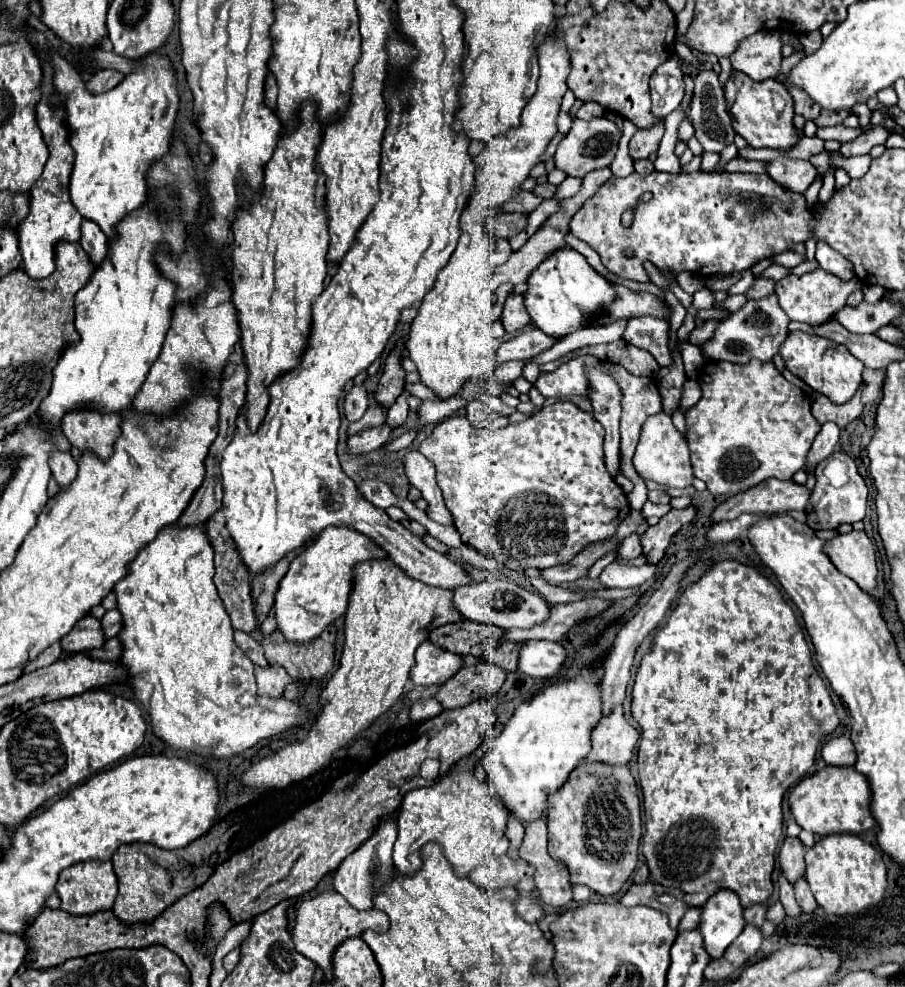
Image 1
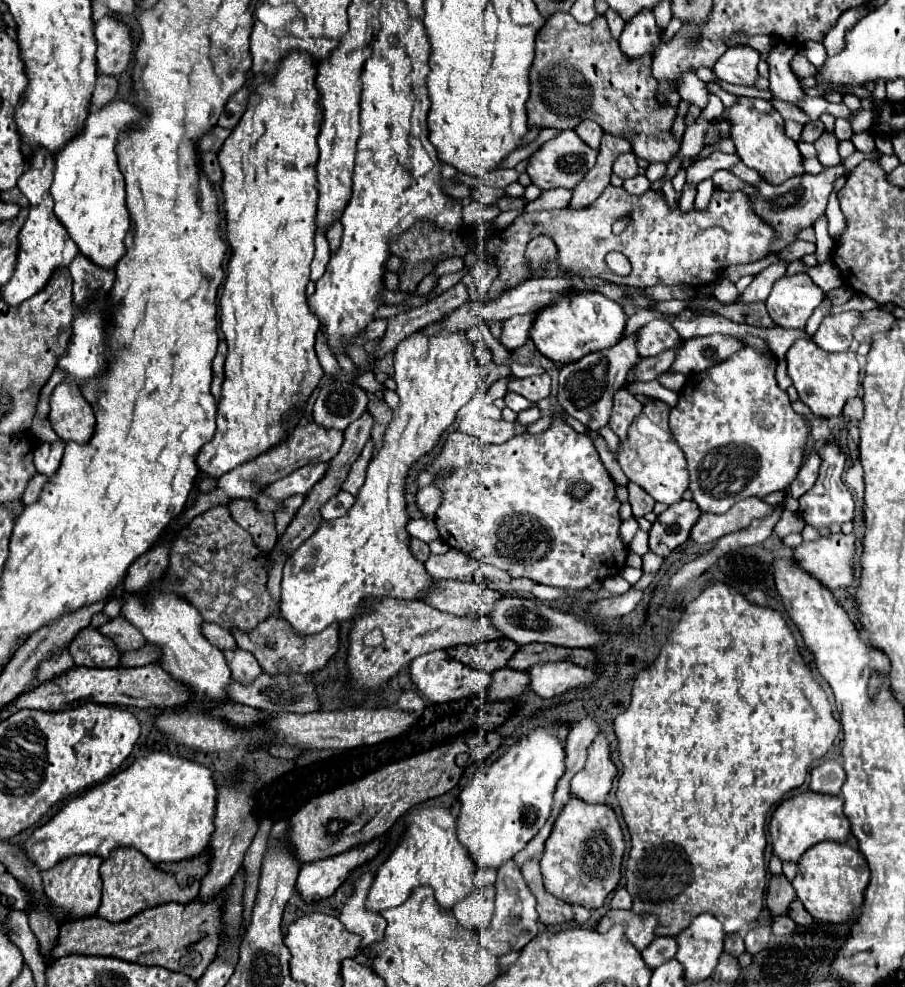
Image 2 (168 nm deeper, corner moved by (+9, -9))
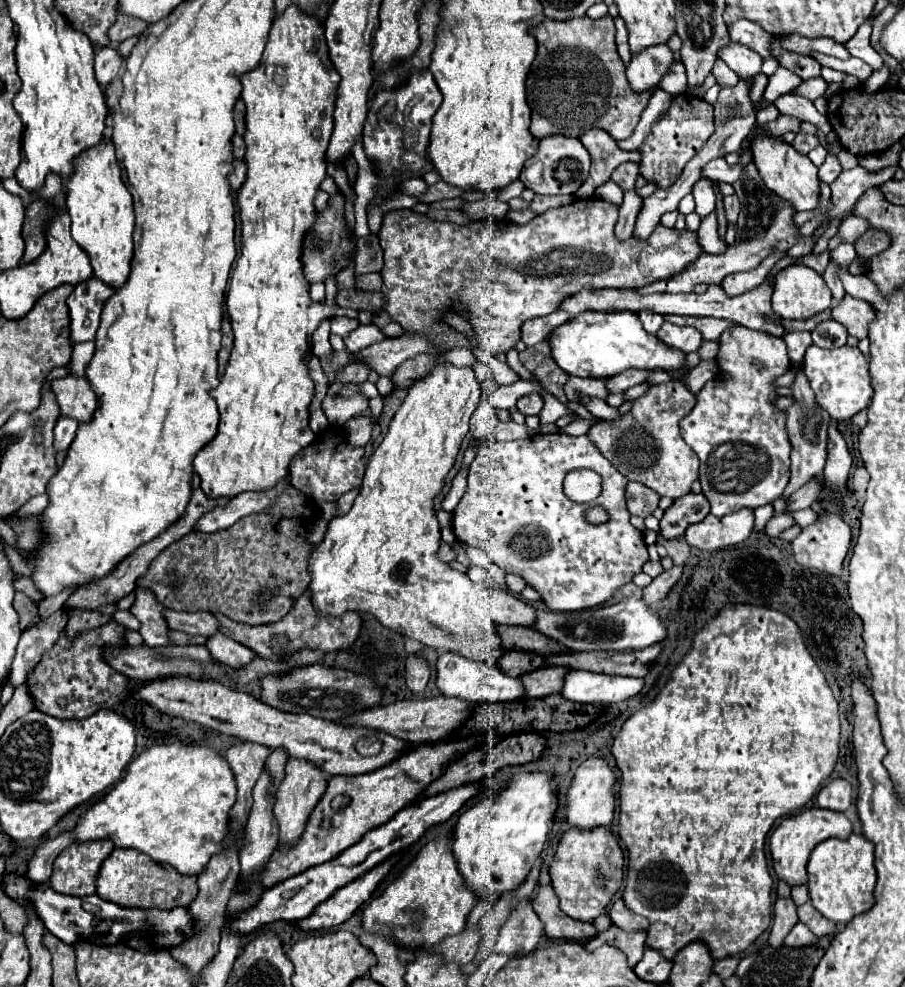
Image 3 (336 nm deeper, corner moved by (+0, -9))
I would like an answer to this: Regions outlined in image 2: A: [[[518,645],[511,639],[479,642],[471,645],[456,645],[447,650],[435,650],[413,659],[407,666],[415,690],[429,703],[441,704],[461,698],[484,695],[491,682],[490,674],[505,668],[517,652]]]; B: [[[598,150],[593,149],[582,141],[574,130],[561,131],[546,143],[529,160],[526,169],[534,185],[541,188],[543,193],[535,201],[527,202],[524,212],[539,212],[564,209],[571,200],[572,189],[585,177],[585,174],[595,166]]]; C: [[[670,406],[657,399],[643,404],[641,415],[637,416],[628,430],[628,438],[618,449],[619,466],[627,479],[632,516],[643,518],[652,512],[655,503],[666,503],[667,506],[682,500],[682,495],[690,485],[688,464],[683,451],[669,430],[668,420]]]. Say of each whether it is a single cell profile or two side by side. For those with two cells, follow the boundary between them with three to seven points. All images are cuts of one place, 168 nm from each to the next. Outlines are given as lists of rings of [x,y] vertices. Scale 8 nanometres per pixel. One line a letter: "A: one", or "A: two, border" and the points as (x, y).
A: two, border (446, 650), (452, 658), (489, 674)
B: two, border (543, 190), (553, 187), (563, 187), (571, 190)
C: two, border (629, 482), (638, 484), (655, 502)

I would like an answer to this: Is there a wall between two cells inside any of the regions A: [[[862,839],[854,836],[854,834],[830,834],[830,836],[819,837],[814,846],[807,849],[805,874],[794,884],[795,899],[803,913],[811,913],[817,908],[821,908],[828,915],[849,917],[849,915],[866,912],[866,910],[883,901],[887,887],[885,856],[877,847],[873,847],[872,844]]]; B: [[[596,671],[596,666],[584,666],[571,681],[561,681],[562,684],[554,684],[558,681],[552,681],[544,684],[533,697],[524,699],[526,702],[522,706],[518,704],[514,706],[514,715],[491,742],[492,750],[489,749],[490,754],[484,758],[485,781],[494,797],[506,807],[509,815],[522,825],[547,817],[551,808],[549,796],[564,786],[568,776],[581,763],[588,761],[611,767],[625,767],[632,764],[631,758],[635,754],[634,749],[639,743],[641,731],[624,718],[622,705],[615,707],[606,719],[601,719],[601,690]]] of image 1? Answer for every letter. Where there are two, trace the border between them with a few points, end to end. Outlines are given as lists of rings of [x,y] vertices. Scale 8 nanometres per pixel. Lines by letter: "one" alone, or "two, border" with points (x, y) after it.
A: two, border (803, 876), (811, 892), (819, 907)
B: two, border (600, 718), (591, 730), (590, 748), (585, 756), (585, 760)

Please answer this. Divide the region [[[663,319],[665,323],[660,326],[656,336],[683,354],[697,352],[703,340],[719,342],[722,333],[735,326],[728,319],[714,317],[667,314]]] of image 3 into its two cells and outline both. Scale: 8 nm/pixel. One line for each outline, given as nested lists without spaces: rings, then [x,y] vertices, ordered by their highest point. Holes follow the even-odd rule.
[[[667,314],[663,316],[664,322],[673,323],[679,326],[689,326],[698,329],[705,341],[719,342],[722,333],[733,328],[735,323],[728,319],[718,319],[714,317],[695,317],[687,315]]]
[[[667,322],[660,326],[656,336],[670,348],[680,350],[683,354],[697,352],[703,341],[698,329]]]

